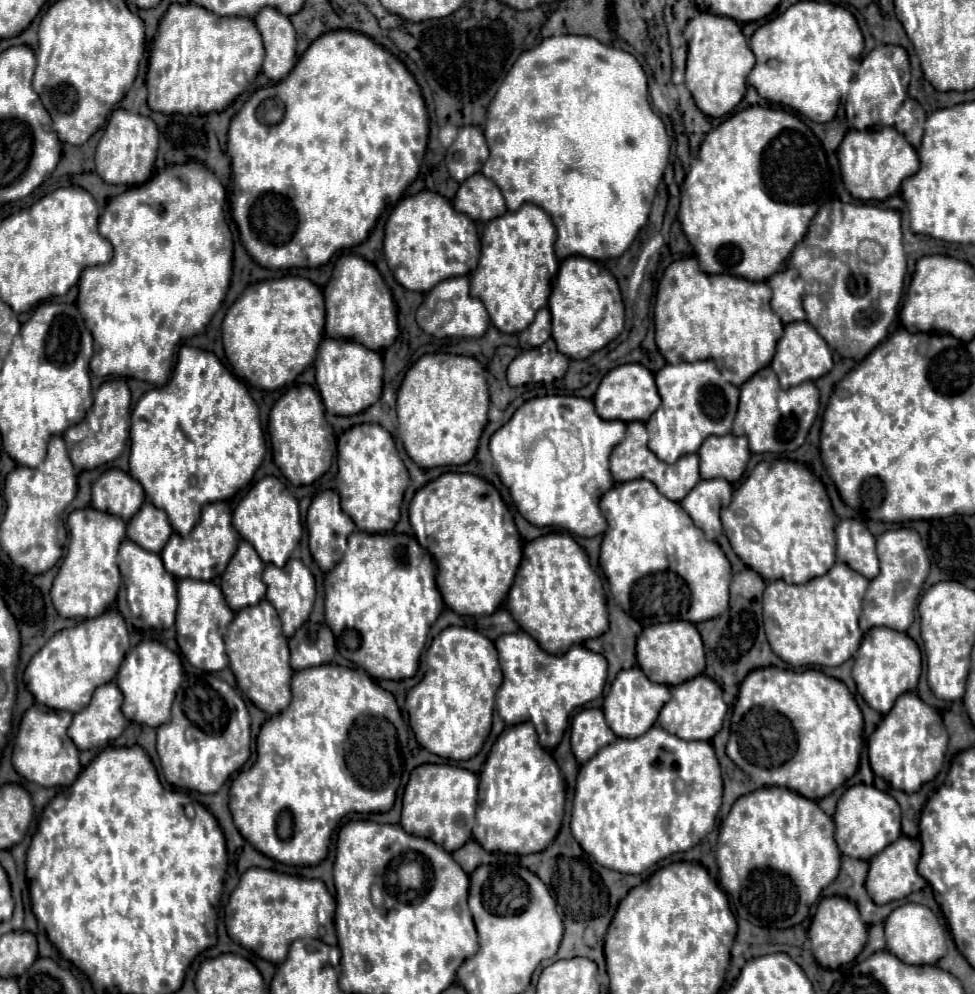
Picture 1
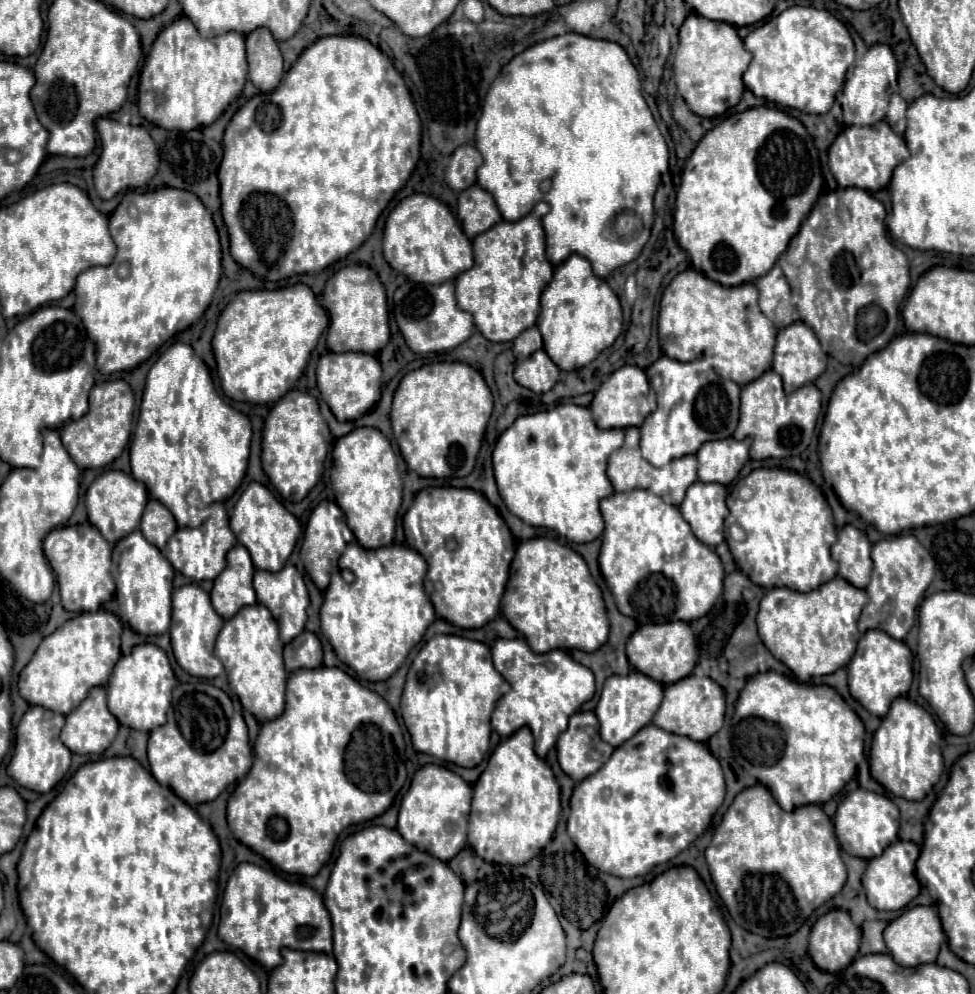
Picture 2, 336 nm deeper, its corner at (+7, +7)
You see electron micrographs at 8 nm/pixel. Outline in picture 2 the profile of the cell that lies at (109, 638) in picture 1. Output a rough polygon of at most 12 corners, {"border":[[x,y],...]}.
{"border":[[82,613],[42,639],[20,695],[68,715],[120,659],[122,623]]}

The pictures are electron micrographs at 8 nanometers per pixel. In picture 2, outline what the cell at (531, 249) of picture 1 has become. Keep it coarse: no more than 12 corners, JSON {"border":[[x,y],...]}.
{"border":[[538,203],[472,239],[456,301],[488,341],[536,323],[554,273]]}

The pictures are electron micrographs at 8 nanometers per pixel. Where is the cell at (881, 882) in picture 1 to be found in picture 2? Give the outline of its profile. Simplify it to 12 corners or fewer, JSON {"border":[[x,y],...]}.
{"border":[[898,839],[868,861],[874,909],[898,911],[920,893],[920,847]]}

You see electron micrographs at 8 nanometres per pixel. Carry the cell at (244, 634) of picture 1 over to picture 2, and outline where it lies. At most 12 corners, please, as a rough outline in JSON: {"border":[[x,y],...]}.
{"border":[[262,603],[224,623],[214,653],[260,723],[284,711],[278,623]]}

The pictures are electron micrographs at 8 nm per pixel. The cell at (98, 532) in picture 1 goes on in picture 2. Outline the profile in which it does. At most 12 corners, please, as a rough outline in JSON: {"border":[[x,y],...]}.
{"border":[[82,523],[44,553],[66,611],[98,611],[116,589],[112,545]]}

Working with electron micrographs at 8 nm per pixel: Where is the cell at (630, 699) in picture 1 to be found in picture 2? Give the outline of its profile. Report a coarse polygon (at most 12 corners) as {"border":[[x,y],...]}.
{"border":[[608,677],[594,711],[612,747],[652,721],[662,683]]}

